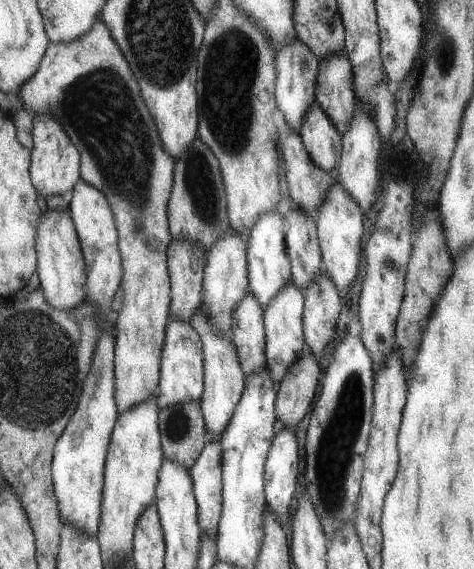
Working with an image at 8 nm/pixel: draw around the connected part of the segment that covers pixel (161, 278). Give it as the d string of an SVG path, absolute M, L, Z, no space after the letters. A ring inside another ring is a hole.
M100 16L82 37L70 43L49 43L42 56L38 71L26 83L22 83L18 98L24 111L36 115L50 113L68 133L81 155L81 180L94 185L106 195L114 213L118 247L122 257L122 307L114 314L116 339L114 357L114 391L118 414L136 407L148 397L158 395L160 362L166 327L169 321L171 287L167 265L167 251L173 240L170 235L167 210L174 181L174 159L160 141L158 127L144 103L140 85L130 69L122 50L118 47Z

